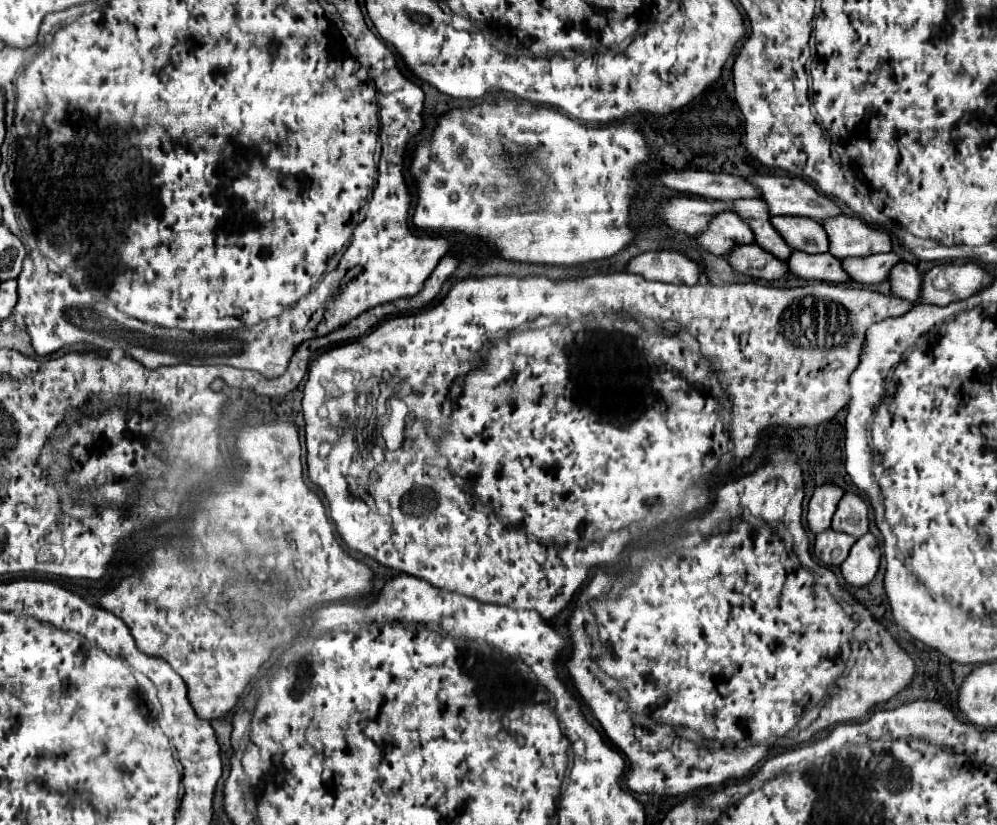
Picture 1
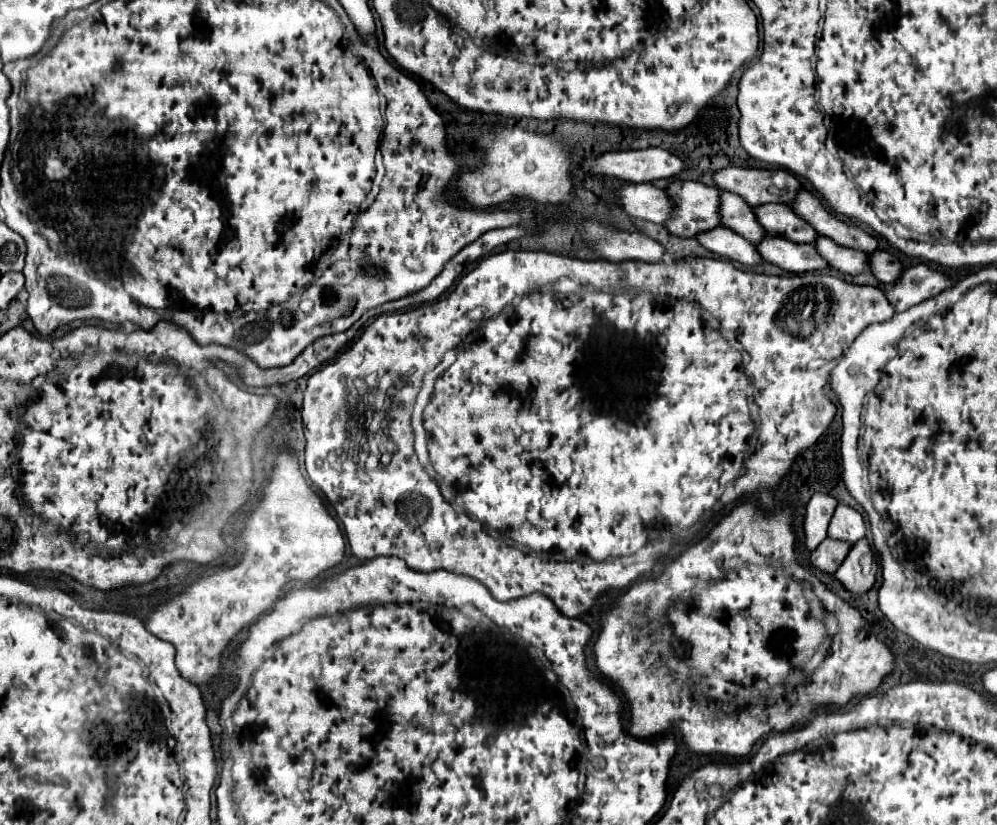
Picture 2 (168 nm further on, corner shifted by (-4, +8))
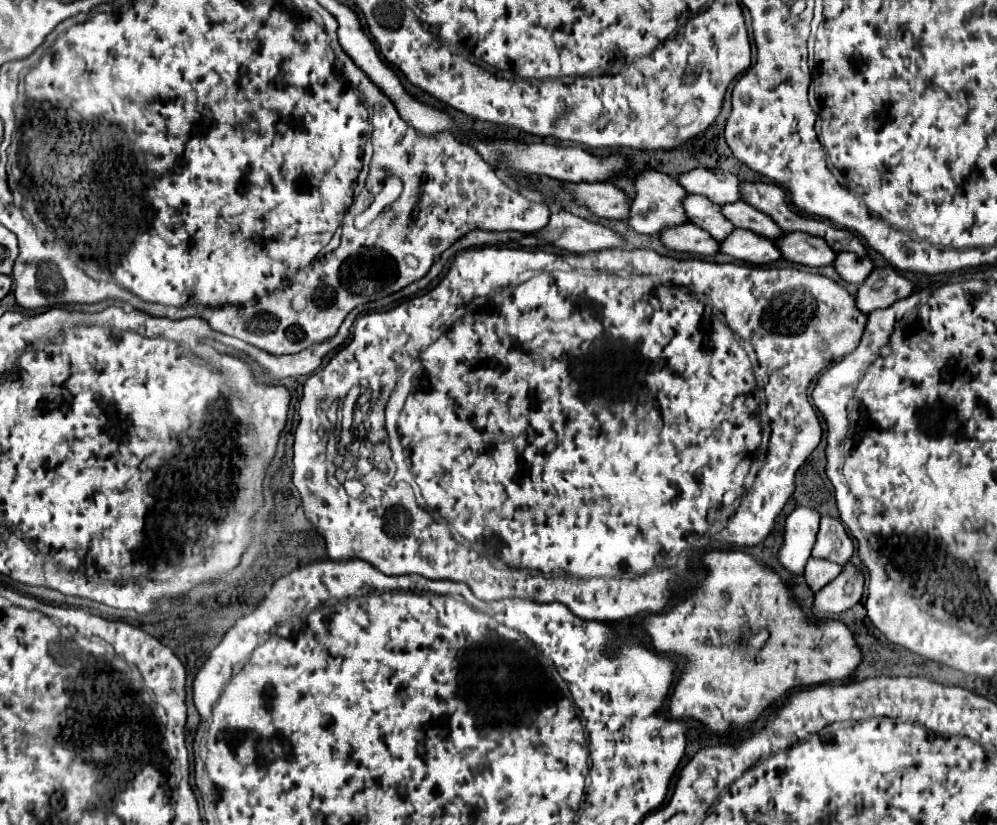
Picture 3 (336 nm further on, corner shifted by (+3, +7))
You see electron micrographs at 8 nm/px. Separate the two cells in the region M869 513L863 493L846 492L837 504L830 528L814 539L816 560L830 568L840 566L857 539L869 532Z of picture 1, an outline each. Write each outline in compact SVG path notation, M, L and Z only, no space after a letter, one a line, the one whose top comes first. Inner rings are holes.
M846 492L837 504L830 528L844 531L859 539L869 532L869 513L868 503L863 493Z
M833 528L819 532L814 540L813 555L820 564L830 568L840 566L849 556L851 547L857 542L853 535L835 531Z

